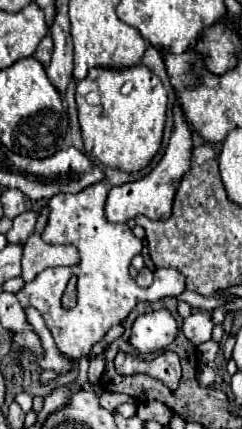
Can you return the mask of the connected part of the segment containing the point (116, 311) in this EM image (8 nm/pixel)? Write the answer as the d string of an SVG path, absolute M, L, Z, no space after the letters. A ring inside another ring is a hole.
M100 182L92 184L92 188L84 188L84 192L78 192L76 196L60 194L48 200L48 220L42 240L48 244L70 244L78 248L80 262L76 266L46 268L16 294L24 308L34 306L42 314L58 350L70 358L86 356L90 348L110 330L110 326L120 324L138 302L180 296L186 288L186 280L176 268L158 268L152 286L148 288L140 288L134 282L128 268L130 260L142 252L143 243L132 234L128 224L114 224L106 218L106 194L108 188ZM72 274L76 274L77 278L77 304L70 310L64 310L60 298Z

